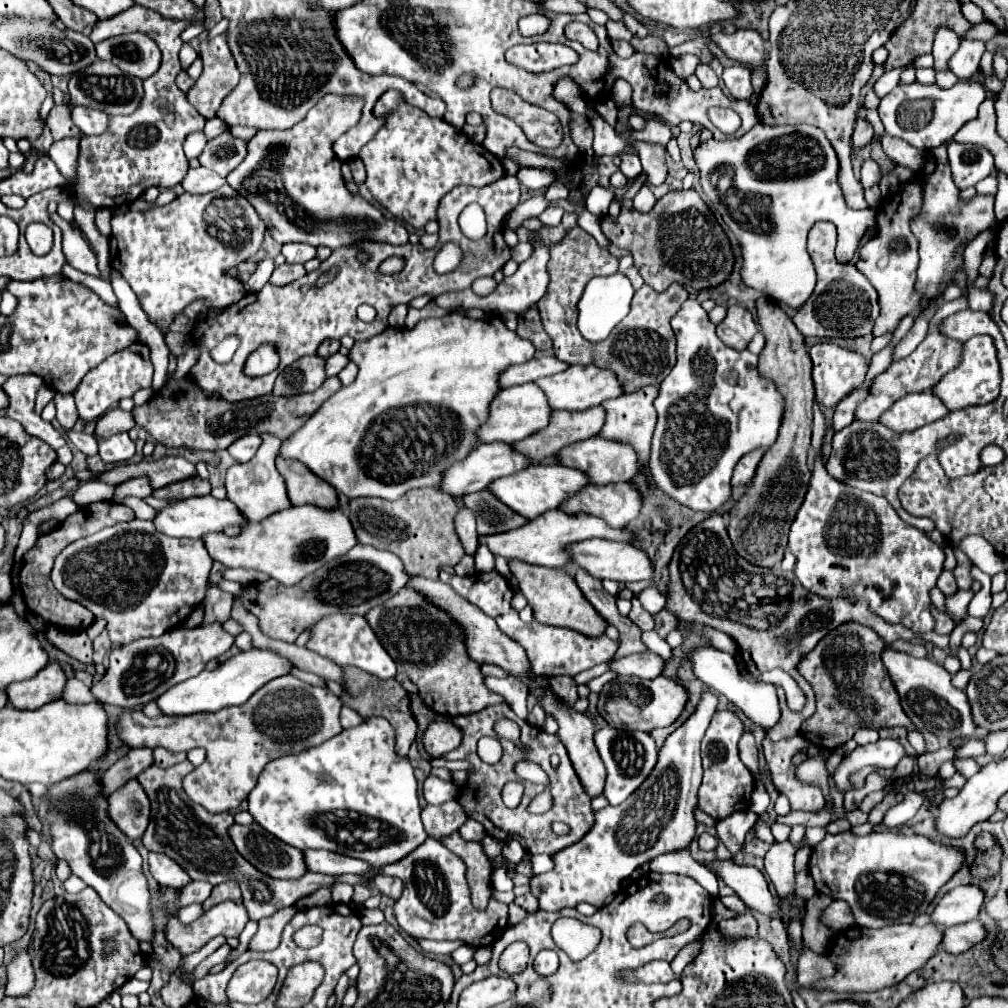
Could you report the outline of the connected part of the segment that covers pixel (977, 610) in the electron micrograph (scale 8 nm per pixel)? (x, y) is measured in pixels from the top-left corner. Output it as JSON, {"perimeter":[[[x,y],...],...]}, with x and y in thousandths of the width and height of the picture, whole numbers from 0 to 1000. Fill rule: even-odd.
{"perimeter":[[[965,562],[963,570],[974,577],[974,583],[972,583],[972,587],[966,589],[964,597],[960,599],[960,611],[978,613],[978,609],[982,607],[982,597],[984,597],[984,593],[982,593],[982,571],[971,565],[968,562]]]}

